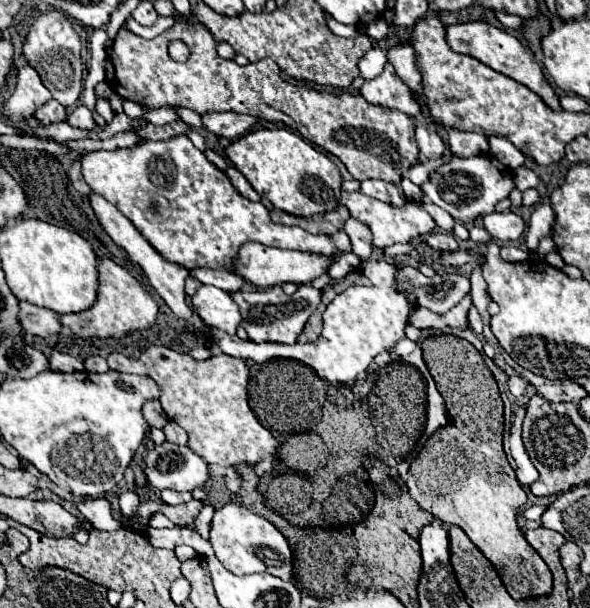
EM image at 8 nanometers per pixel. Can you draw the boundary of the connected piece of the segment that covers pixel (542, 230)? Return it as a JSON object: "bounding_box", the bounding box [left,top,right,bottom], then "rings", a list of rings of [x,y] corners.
{"bounding_box":[526,204,554,260],"rings":[[[538,204],[532,218],[530,218],[528,232],[526,232],[526,246],[528,246],[530,258],[542,260],[542,256],[538,256],[536,248],[538,248],[538,242],[544,236],[552,234],[552,226],[554,226],[554,210],[552,210],[552,206],[550,204]]]}

